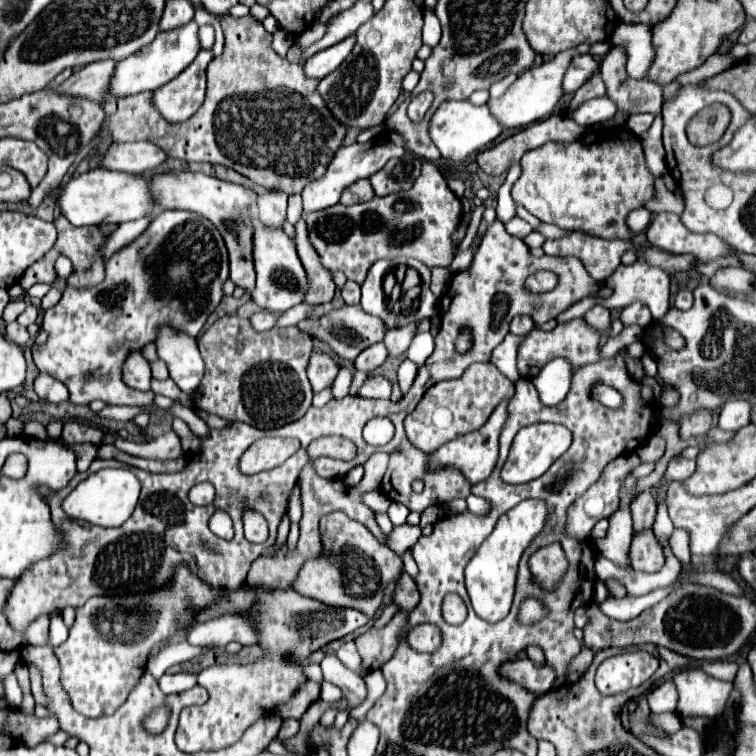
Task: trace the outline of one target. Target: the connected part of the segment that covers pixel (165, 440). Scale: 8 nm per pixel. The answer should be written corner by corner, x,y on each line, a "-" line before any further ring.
168,431
160,437
156,437
154,441
146,441
146,443
134,443
134,441
116,437
114,447
124,453
130,453
136,457
146,457
146,459
178,459
184,455
180,437
174,431

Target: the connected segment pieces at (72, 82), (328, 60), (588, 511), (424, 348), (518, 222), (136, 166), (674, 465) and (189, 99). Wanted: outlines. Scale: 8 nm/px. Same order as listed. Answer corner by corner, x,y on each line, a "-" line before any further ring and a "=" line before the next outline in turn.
94,61
72,73
58,89
62,93
72,93
78,97
88,97
102,103
110,93
112,73
116,71
116,61
=
352,35
352,37
346,37
344,41
328,47
328,49
312,55
304,63
304,75
312,77
312,79
324,79
326,75
330,75
332,71
336,71
342,65
342,61
350,55
354,43
356,43
356,37
=
626,453
622,457
616,457
600,475
600,479
588,489
588,493
584,493
582,497
578,497
570,509
568,509
568,523
566,523
566,529
570,535
576,535
576,537
582,537
582,539
588,539
590,537
590,531
592,527
604,519
604,517
610,517
616,509
618,509
618,501
620,501
620,489
622,489
622,483
626,479
626,475
636,469
640,465
640,457
636,453
=
422,331
420,335
414,337
412,345
406,351
406,357
420,367
432,355
432,351
434,351
434,337
430,331
=
514,217
514,219
510,219
510,221
506,223
506,231
508,231
510,235
516,235
516,237
524,239
524,237
532,231
532,225
526,223
526,221
522,221
520,217
=
150,141
110,145
102,157
102,167
128,173
150,173
166,161
166,153
=
674,457
664,473
664,479
670,481
686,481
692,473
696,471
696,461
684,459
684,457
=
202,49
178,77
154,91
152,101
166,121
182,123
198,111
205,99
206,67
212,57
212,51

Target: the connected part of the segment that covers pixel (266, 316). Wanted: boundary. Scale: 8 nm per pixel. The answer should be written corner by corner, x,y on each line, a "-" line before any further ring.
260,311
260,313
254,313
254,315
250,317
250,321
252,321
252,325
254,325
256,331
268,331
268,329
274,329
274,327
276,327
278,317
280,317
280,315
276,315
276,313

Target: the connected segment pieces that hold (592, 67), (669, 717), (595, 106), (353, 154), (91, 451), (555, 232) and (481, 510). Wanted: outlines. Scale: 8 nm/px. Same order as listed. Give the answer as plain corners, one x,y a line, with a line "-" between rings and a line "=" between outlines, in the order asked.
578,55
564,75
564,93
574,93
580,89
598,69
600,61
596,61
592,55
=
664,713
664,715
652,715
652,723
662,729
664,733
676,733
682,727
682,721
676,713
=
602,97
602,99
590,99
590,101
586,101
584,105
580,105
574,111
572,117
574,117
574,121
578,125
590,127
590,125
596,125
596,123
612,119
616,111
618,111
618,105
612,99
=
396,131
384,133
384,137
372,139
372,141
368,141
368,143
354,143
354,145
350,145
350,147
342,147
342,149
334,155
332,163
328,165
326,175
324,175
322,179
312,181
312,183
308,183
308,185
304,187
304,191
302,191
304,211
310,213
310,211
320,211
320,209
326,209
326,207
336,205
336,203
340,201
342,191
344,191
350,183
354,183
354,181
358,181
358,179
362,179
362,177
372,177
376,171
380,171
380,169
386,165
388,159
400,157
400,155
404,155
404,153
406,153
404,137
402,137
400,133
396,133
=
70,445
72,451
76,451
78,455
78,471
86,471
90,467
90,463
96,459
96,451
94,445
=
540,223
534,231
542,233
542,235
544,235
544,237
548,237
548,239
556,239
556,237
562,237
562,235
564,235
564,229
554,227
554,225
546,225
546,223
=
470,494
467,499
468,510
477,515
484,515
490,510
490,504
483,504
483,499

